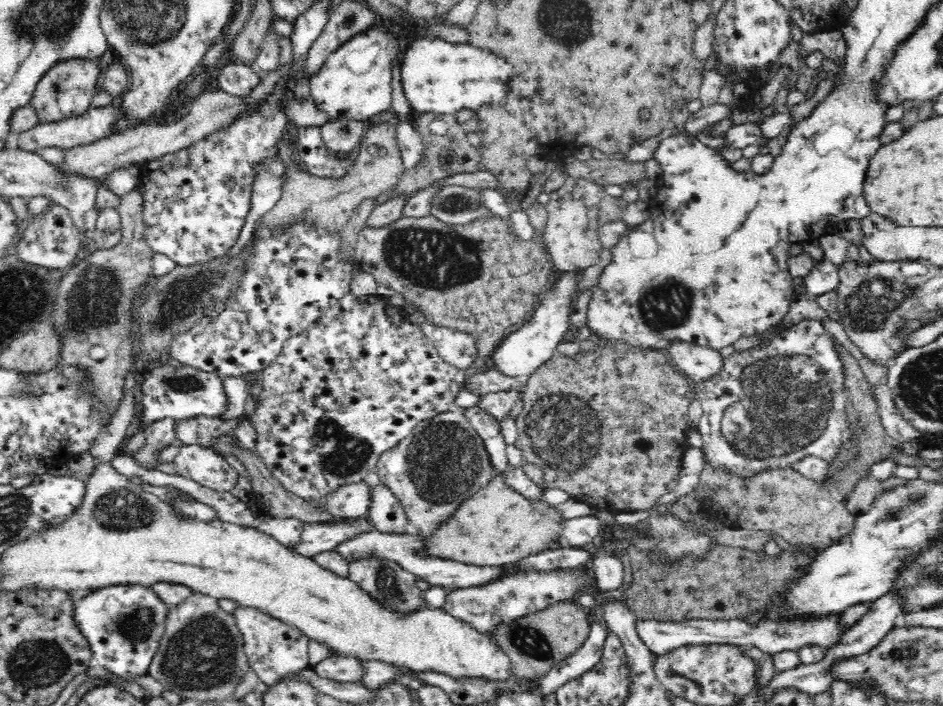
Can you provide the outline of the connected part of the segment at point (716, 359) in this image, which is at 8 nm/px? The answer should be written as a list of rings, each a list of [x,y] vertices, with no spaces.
[[[671,341],[666,348],[672,364],[694,383],[716,374],[722,366],[720,351],[684,341]]]

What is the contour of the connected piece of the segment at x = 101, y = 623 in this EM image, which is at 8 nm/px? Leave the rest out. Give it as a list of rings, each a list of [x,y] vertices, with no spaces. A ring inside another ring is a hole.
[[[118,584],[95,589],[73,602],[73,625],[88,642],[93,655],[89,666],[102,666],[120,680],[146,675],[162,642],[170,605],[151,586]]]

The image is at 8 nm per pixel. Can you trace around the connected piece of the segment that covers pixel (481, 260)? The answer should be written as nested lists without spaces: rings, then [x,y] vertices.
[[[428,215],[422,218],[406,218],[402,217],[392,224],[388,224],[386,228],[370,228],[364,226],[358,234],[358,242],[356,242],[356,254],[353,260],[356,268],[367,272],[375,278],[377,284],[382,284],[396,292],[402,294],[405,302],[412,304],[426,320],[440,328],[449,328],[450,330],[456,330],[462,334],[467,334],[474,339],[476,345],[477,356],[480,357],[480,366],[484,366],[484,369],[495,368],[496,361],[494,361],[494,354],[498,350],[498,346],[502,344],[504,338],[508,337],[508,334],[520,330],[520,327],[530,320],[531,314],[535,311],[535,308],[540,305],[540,300],[544,289],[551,284],[555,272],[554,268],[550,268],[550,262],[546,260],[548,256],[544,254],[544,246],[540,246],[540,242],[534,242],[534,240],[523,240],[515,238],[513,234],[509,233],[509,224],[506,224],[505,220],[502,220],[499,216],[495,215],[494,218],[488,218],[488,220],[474,220],[466,226],[453,225],[452,223],[446,223],[440,221],[436,215]]]

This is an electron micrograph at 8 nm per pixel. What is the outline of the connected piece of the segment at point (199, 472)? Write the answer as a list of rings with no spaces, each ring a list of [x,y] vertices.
[[[200,445],[180,446],[174,464],[177,469],[176,474],[215,491],[230,491],[237,483],[238,473],[236,470],[228,464],[226,458],[208,447],[201,447]]]

